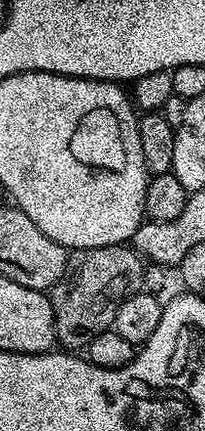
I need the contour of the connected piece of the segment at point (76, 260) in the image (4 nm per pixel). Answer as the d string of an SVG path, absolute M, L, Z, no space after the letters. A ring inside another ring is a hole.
M123 243L73 250L68 256L64 276L50 292L57 344L64 349L84 349L94 337L109 330L115 324L122 301L145 286L144 267L145 260L131 246Z

